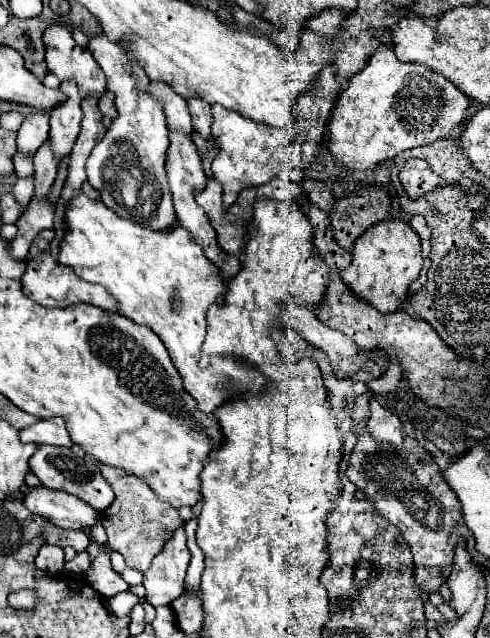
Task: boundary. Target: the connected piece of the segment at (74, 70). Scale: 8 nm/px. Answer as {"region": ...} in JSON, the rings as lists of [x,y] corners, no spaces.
{"region":[[[54,23],[46,29],[44,45],[46,45],[46,63],[50,67],[50,73],[54,73],[60,79],[60,83],[74,79],[82,99],[88,99],[88,97],[100,99],[106,93],[106,75],[102,73],[102,69],[98,69],[98,63],[94,61],[90,51],[76,45],[76,41],[72,39],[72,33],[66,29],[64,23]]]}

